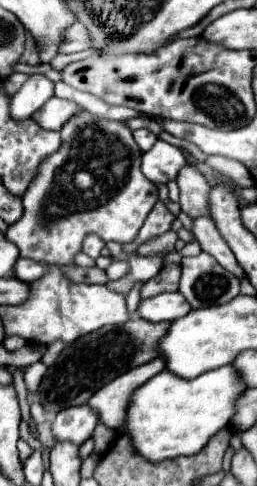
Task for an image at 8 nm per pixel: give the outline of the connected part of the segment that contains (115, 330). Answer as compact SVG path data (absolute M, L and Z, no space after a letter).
M136 317L122 325L110 325L98 331L92 331L80 337L78 341L74 341L72 345L66 345L58 361L52 367L48 367L38 387L38 401L44 407L46 415L52 417L60 409L86 405L86 401L108 381L126 373L128 369L134 369L138 365L152 361L158 355L156 343L166 333L166 329L168 329L168 323L152 323Z

